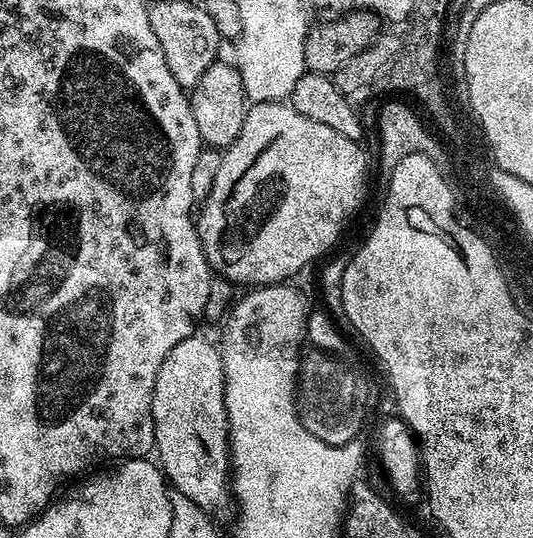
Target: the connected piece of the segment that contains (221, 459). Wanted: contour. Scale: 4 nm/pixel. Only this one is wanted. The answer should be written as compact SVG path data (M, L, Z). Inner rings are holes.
M202 335L183 339L171 349L171 355L163 361L155 381L151 399L151 413L155 423L155 457L168 484L176 492L187 495L206 511L221 509L231 501L231 442L229 440L229 416L225 406L225 372L221 362L221 350Z

